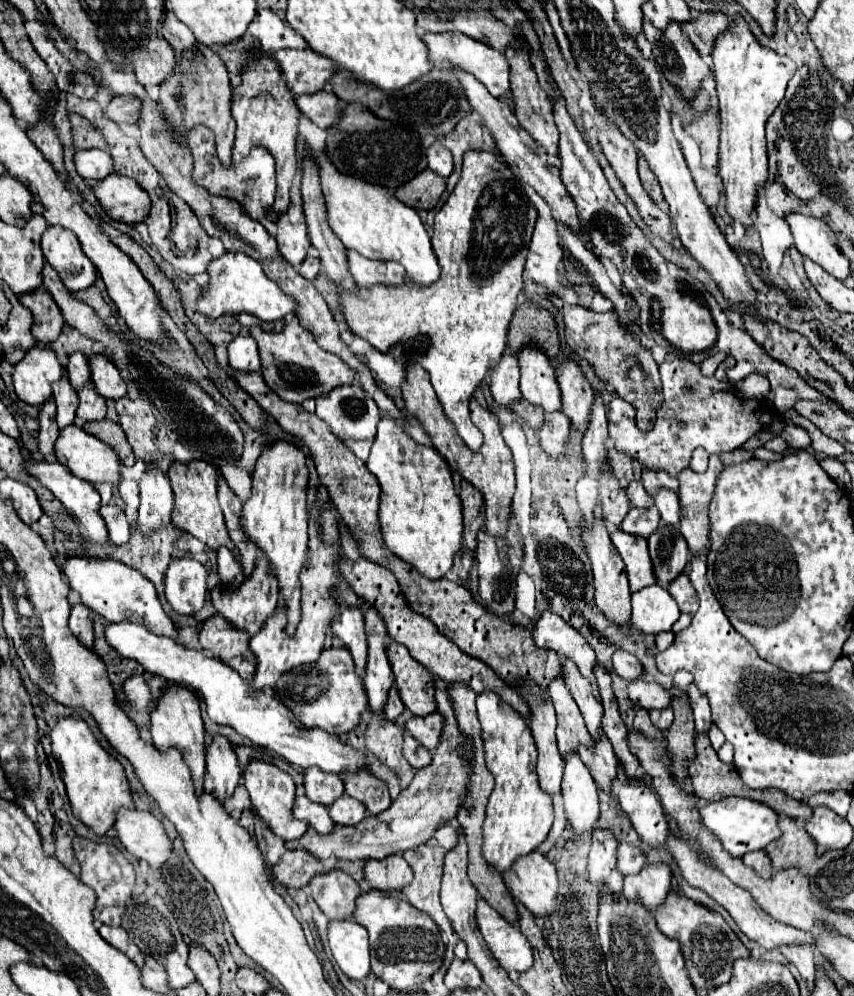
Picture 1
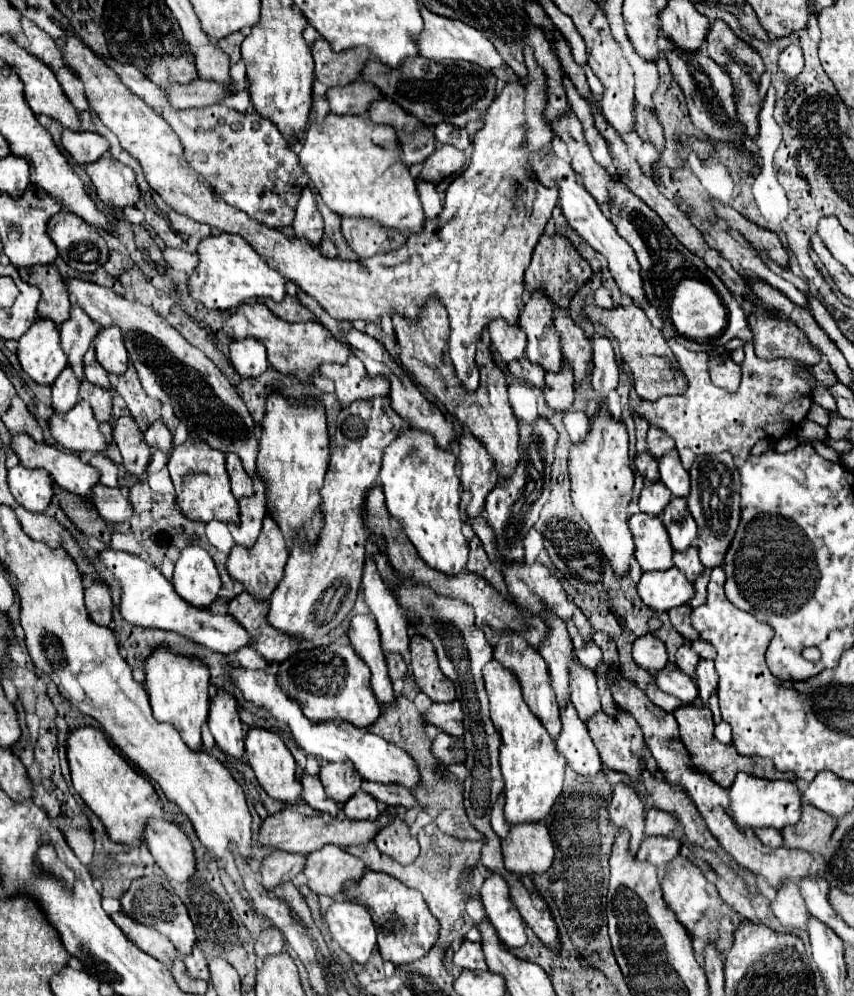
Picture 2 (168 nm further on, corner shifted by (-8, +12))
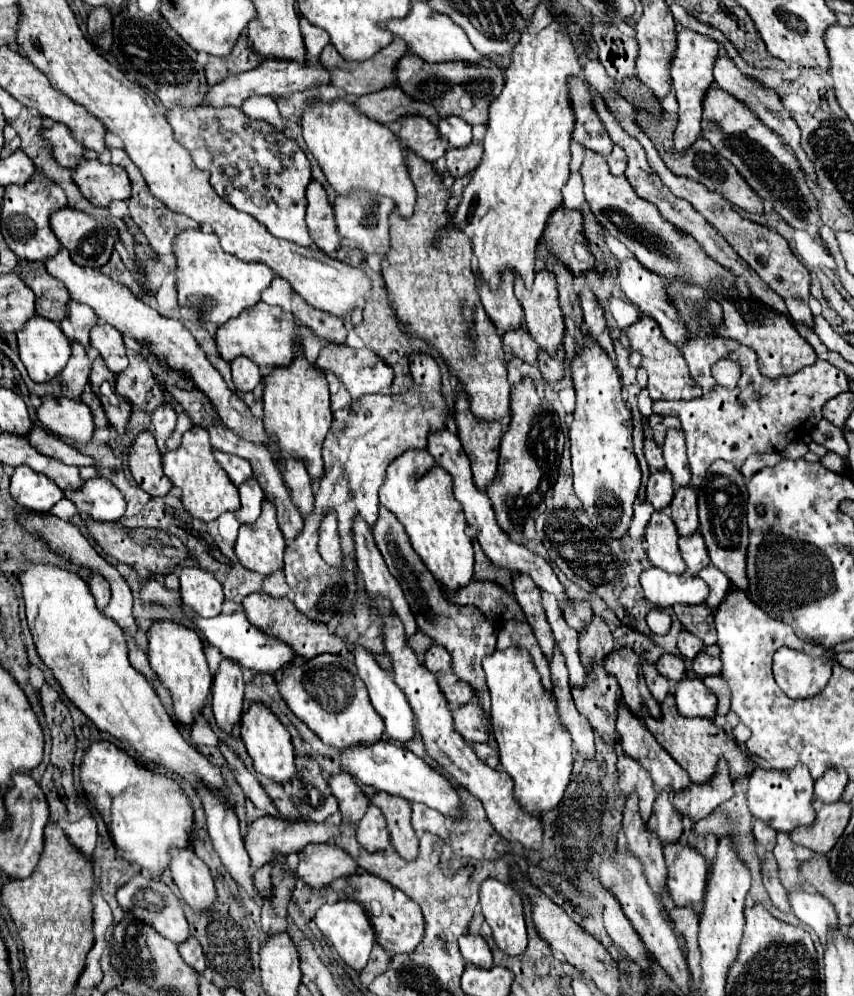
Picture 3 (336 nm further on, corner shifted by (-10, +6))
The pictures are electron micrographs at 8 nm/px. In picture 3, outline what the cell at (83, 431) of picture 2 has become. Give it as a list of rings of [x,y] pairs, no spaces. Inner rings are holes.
[[[44,395],[38,407],[38,419],[42,427],[66,441],[86,443],[92,439],[94,423],[88,407],[82,401],[68,397]]]

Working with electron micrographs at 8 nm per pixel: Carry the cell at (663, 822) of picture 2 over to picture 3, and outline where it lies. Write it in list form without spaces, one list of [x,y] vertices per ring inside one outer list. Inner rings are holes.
[[[720,759],[720,763],[716,765],[716,775],[708,779],[708,783],[690,783],[688,791],[680,791],[680,795],[674,793],[672,803],[682,815],[690,817],[690,821],[696,823],[708,817],[718,805],[722,805],[730,797],[734,797],[734,783],[728,775],[728,763]]]

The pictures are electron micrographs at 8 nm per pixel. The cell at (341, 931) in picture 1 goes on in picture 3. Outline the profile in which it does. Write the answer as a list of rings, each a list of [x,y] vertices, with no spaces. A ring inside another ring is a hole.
[[[336,901],[336,903],[324,903],[318,911],[316,911],[316,925],[322,931],[322,935],[334,945],[334,949],[338,951],[338,955],[344,959],[344,963],[348,967],[352,967],[354,971],[362,971],[364,965],[368,963],[372,945],[376,941],[376,935],[372,931],[370,919],[366,915],[366,911],[360,907],[360,903],[356,901]]]

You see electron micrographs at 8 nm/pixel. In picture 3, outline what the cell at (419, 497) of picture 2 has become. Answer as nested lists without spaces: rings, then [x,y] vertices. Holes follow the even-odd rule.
[[[398,457],[386,471],[386,479],[380,487],[380,503],[390,509],[404,525],[412,549],[420,555],[434,579],[446,591],[458,591],[472,581],[474,575],[474,551],[472,541],[464,533],[466,519],[460,503],[452,493],[452,477],[446,469],[434,465],[426,475],[412,481],[412,475],[402,467]]]

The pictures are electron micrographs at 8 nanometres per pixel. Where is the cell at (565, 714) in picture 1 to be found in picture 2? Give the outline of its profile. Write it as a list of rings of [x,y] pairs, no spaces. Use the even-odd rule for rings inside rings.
[[[550,617],[550,635],[540,645],[540,655],[548,663],[552,687],[560,709],[570,701],[570,663],[574,661],[574,645],[566,631],[566,623],[558,617]]]

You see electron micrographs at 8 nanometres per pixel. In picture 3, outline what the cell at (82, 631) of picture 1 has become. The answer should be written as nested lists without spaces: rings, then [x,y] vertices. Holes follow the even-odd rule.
[[[94,573],[90,577],[88,585],[90,585],[90,591],[92,591],[94,599],[96,599],[96,607],[102,611],[108,605],[108,601],[110,601],[110,585],[108,585],[108,581],[102,575]]]

